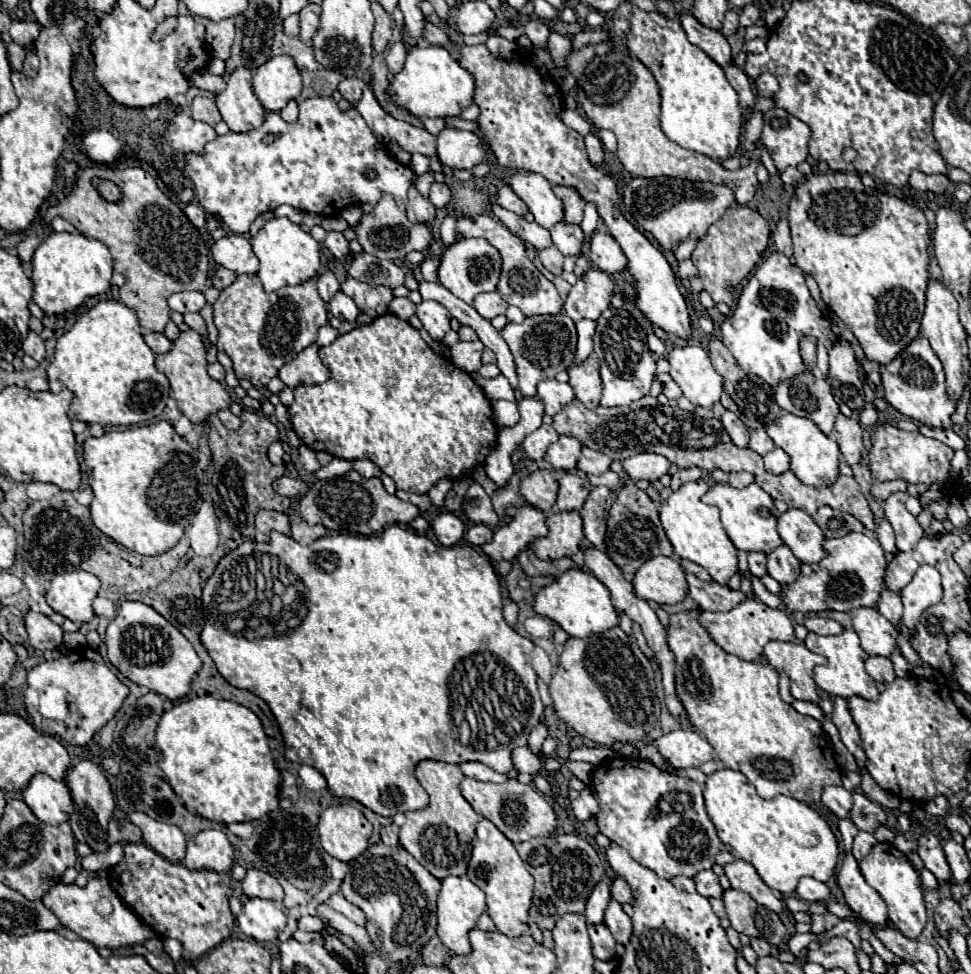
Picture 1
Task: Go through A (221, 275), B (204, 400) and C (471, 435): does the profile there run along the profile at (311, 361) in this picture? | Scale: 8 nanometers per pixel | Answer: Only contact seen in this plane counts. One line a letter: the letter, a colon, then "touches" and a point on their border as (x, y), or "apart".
A: apart
B: apart
C: touches (319, 383)

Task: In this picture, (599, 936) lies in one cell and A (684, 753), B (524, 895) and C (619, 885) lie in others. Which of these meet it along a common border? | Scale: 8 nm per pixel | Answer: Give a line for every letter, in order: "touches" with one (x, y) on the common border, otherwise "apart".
A: apart
B: apart
C: apart

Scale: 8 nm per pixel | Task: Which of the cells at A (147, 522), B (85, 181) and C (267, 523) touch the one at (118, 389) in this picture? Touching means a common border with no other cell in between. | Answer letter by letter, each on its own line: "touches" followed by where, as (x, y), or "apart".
A: touches (139, 423)
B: touches (135, 312)
C: apart

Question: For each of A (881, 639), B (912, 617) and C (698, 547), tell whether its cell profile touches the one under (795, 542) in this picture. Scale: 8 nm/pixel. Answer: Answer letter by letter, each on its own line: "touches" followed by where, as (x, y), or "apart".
A: apart
B: apart
C: apart

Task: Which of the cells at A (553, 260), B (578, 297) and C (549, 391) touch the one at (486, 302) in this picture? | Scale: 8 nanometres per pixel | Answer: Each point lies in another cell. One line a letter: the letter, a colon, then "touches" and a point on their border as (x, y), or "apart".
A: apart
B: apart
C: apart

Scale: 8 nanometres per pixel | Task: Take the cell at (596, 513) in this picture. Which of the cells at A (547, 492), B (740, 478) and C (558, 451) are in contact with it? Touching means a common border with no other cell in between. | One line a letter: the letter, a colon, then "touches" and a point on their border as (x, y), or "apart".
A: apart
B: apart
C: apart

